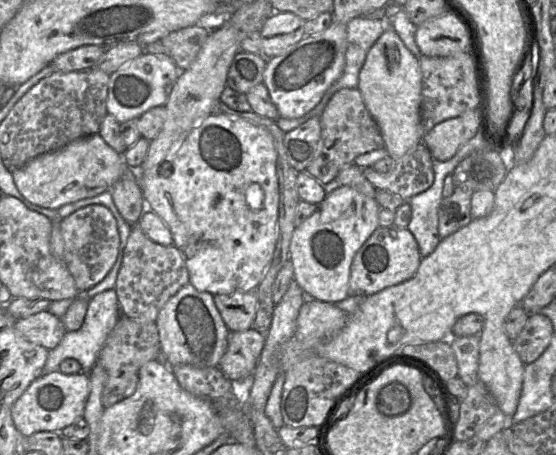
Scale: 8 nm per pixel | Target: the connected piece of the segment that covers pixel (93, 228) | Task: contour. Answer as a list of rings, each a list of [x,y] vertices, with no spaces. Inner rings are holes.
[[[104,205],[84,207],[60,221],[64,240],[64,262],[72,274],[80,293],[102,281],[118,257],[120,237],[112,212]]]

